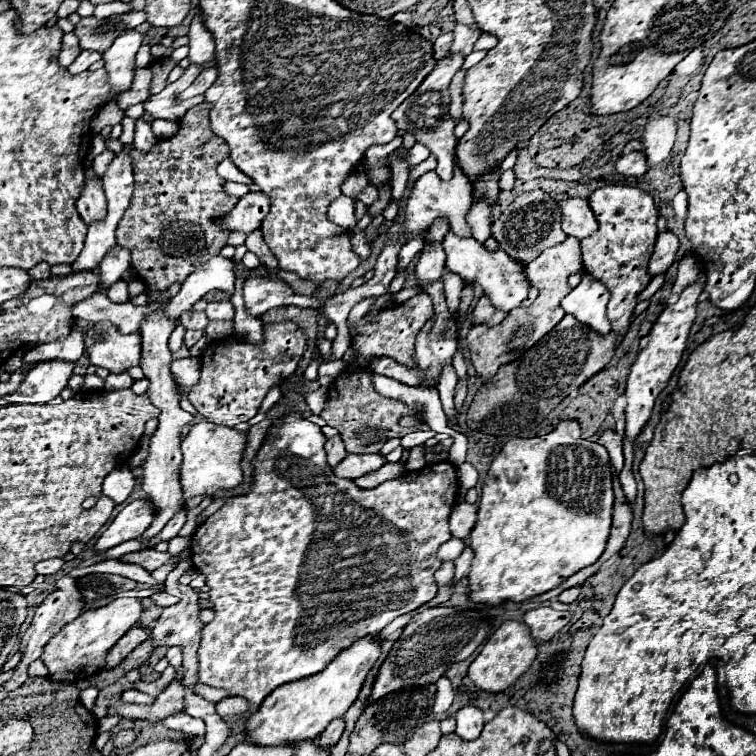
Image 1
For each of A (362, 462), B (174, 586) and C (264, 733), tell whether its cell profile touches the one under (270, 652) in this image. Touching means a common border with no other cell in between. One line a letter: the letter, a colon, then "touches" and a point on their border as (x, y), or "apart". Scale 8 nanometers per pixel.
A: touches (339, 476)
B: touches (196, 651)
C: touches (315, 672)

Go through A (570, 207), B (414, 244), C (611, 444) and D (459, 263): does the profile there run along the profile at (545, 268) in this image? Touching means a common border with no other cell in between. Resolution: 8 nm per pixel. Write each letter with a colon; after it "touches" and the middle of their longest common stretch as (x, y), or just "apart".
A: touches (574, 236)
B: apart
C: apart
D: touches (527, 276)

